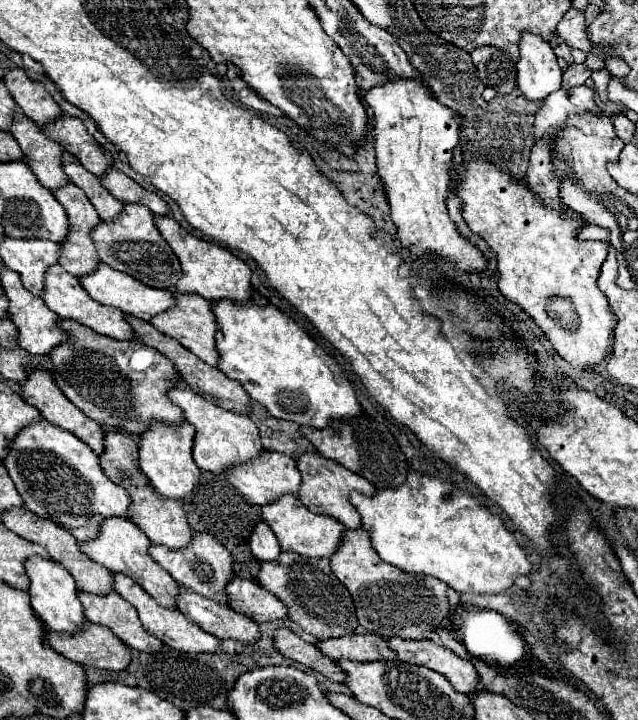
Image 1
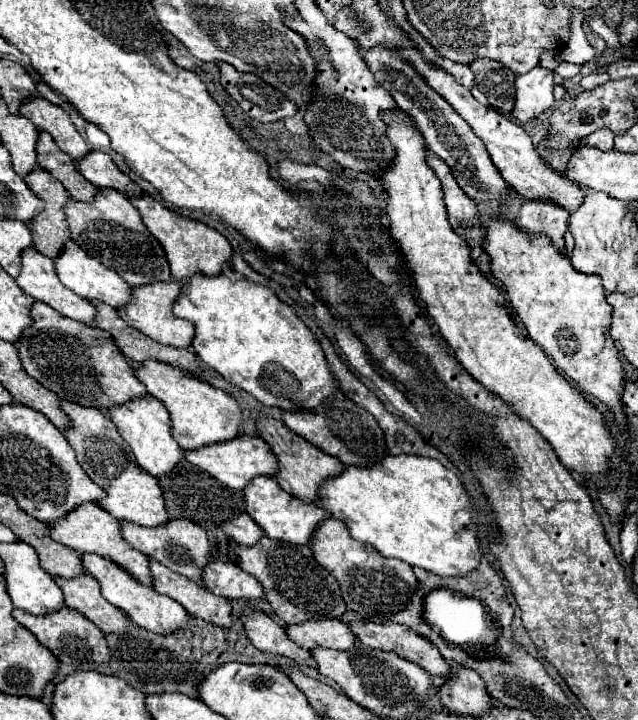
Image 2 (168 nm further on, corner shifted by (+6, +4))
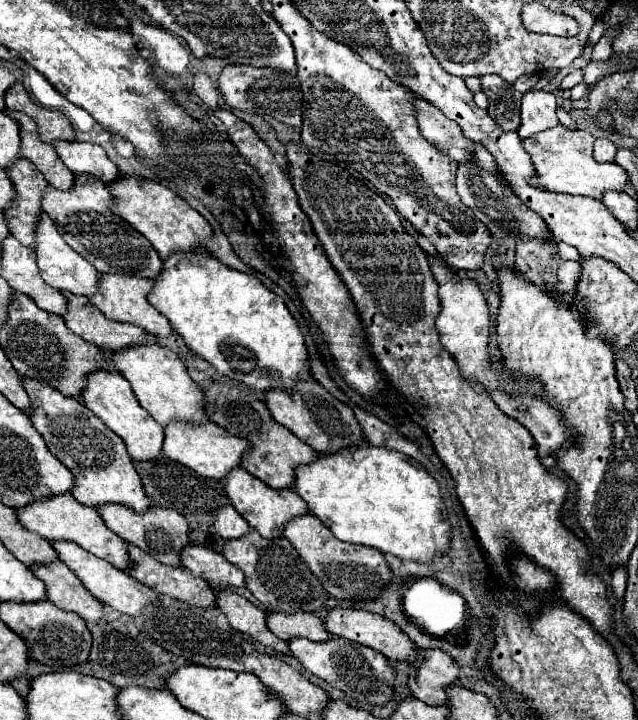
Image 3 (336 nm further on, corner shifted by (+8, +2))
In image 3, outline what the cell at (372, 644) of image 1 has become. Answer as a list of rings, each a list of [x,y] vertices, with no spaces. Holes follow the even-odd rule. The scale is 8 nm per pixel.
[[[270,613],[266,617],[268,629],[276,633],[282,641],[292,641],[296,637],[306,637],[312,641],[328,641],[332,635],[328,635],[324,621],[314,613]]]

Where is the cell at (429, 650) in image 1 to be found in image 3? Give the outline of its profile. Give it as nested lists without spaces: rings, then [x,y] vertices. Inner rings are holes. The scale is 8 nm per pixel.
[[[332,609],[326,617],[326,627],[332,635],[338,635],[342,639],[348,641],[356,641],[360,645],[368,645],[380,653],[384,653],[388,659],[392,661],[404,661],[414,665],[416,663],[416,655],[418,655],[418,647],[400,631],[400,627],[396,627],[396,623],[382,619],[380,615],[368,613],[368,611],[358,611],[358,609]]]

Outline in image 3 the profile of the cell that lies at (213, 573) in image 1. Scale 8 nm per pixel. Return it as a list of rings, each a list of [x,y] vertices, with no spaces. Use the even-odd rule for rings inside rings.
[[[100,505],[96,507],[96,511],[100,513],[100,517],[104,519],[104,523],[116,533],[120,535],[124,541],[144,549],[146,553],[150,553],[154,559],[158,559],[164,565],[176,565],[180,567],[180,551],[190,543],[188,539],[188,523],[186,519],[174,511],[174,509],[162,509],[162,507],[152,507],[150,511],[146,511],[144,515],[134,513],[130,507],[124,505]]]

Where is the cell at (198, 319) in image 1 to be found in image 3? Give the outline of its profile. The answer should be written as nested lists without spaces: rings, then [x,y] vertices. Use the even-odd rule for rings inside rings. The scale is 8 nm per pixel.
[[[100,275],[100,287],[96,295],[92,295],[90,299],[108,319],[114,319],[120,323],[132,323],[156,337],[170,337],[172,335],[170,321],[148,303],[148,293],[152,291],[152,287],[154,287],[152,279],[130,277],[130,275]]]

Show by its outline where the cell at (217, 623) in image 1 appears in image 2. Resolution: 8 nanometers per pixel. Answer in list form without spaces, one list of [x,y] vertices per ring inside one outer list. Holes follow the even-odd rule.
[[[150,559],[150,573],[154,589],[178,601],[190,615],[202,617],[204,621],[222,627],[232,625],[232,607],[226,597],[210,593],[204,585],[198,585],[196,581],[190,581],[184,575],[170,571],[156,559]]]

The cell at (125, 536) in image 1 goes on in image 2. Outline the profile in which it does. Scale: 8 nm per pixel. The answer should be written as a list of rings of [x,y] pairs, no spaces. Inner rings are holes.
[[[82,503],[74,507],[70,513],[60,517],[54,525],[50,525],[50,537],[62,545],[68,545],[70,549],[78,553],[96,553],[102,555],[104,559],[114,561],[120,565],[124,571],[128,571],[132,577],[136,577],[142,585],[152,587],[152,577],[150,577],[150,567],[148,567],[148,557],[136,549],[132,549],[124,537],[120,535],[120,523],[116,517],[100,509],[96,503]]]

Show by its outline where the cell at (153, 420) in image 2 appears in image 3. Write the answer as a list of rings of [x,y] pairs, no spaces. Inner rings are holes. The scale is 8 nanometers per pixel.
[[[98,371],[88,377],[88,387],[82,393],[82,401],[86,407],[106,423],[110,431],[114,431],[126,443],[126,449],[134,461],[152,461],[162,455],[164,429],[136,403],[136,395],[132,395],[132,387],[128,381],[116,371]]]

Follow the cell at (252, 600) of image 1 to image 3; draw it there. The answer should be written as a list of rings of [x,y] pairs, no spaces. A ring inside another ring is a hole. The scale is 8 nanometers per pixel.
[[[186,545],[180,559],[182,565],[192,571],[192,575],[202,577],[212,587],[246,587],[246,577],[236,565],[202,545]]]

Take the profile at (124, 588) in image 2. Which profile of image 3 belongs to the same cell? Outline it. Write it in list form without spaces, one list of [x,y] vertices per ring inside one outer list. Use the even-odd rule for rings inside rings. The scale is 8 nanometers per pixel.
[[[56,541],[56,543],[52,543],[52,545],[54,545],[54,549],[58,551],[60,561],[64,561],[64,563],[80,577],[80,581],[88,587],[88,591],[90,591],[98,601],[102,601],[104,605],[110,605],[112,609],[116,609],[116,611],[120,611],[120,613],[124,613],[124,615],[136,617],[136,615],[142,615],[146,603],[156,603],[156,601],[158,601],[158,595],[156,595],[150,587],[146,587],[146,585],[142,585],[140,581],[136,581],[130,573],[120,571],[120,569],[108,565],[104,559],[98,559],[96,555],[84,551],[84,549],[78,547],[76,543],[70,543],[70,541]]]

